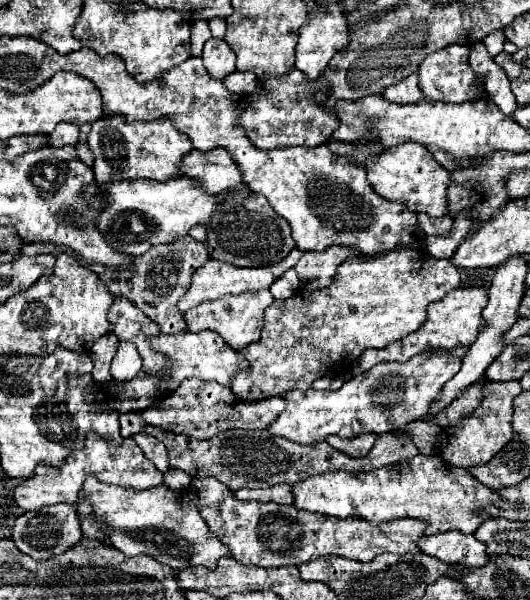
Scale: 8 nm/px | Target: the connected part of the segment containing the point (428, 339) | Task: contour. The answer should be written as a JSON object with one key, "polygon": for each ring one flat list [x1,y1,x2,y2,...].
{"polygon":[[467,284,461,286,453,292,449,292,449,296,445,296,445,300,437,300,435,304,431,304,427,308,427,322,417,330,411,332,409,336,405,336,403,340,397,340,385,348,371,348,365,350,355,364,355,372,367,372,371,366,379,364,379,362,405,362,409,358,413,358,415,354,421,354,429,348,453,348,459,344,473,344,475,338,479,336,481,326,485,326,485,320,481,316,483,308,487,306,487,288,483,284]]}

